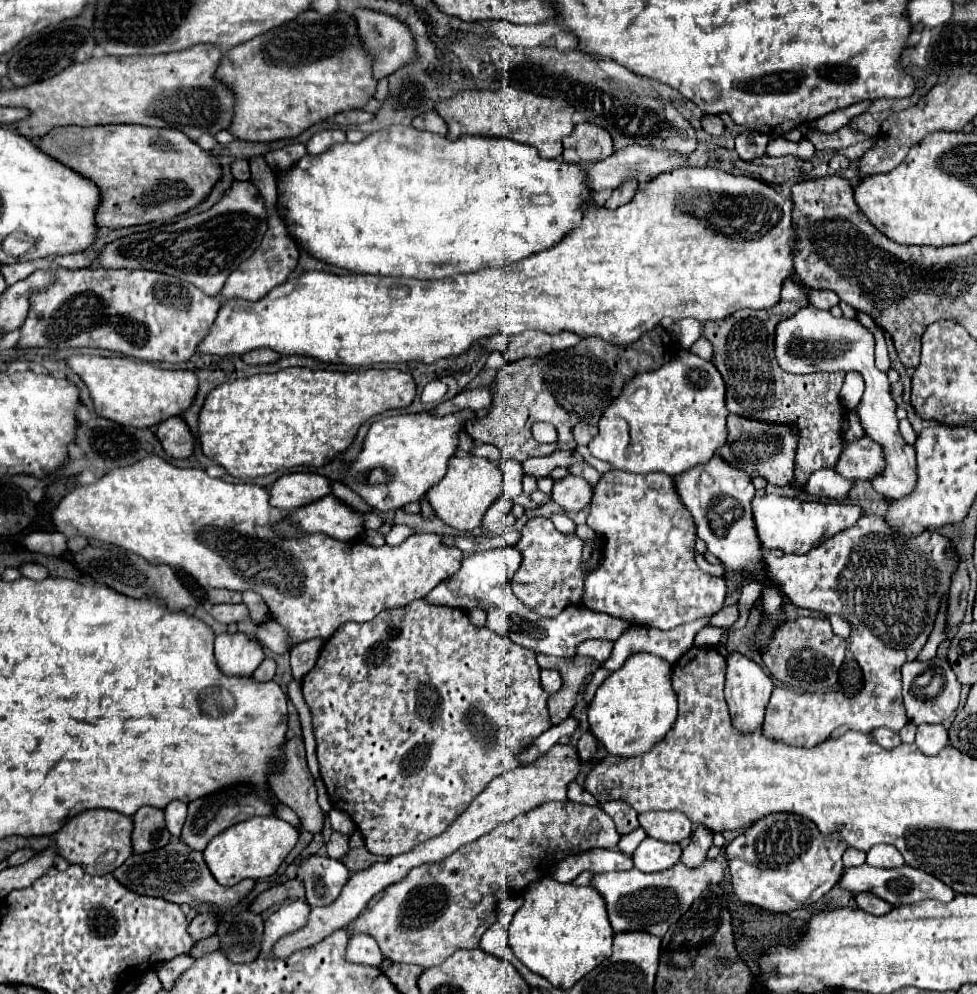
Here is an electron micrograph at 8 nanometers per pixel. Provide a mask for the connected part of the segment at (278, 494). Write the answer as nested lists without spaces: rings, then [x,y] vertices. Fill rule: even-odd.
[[[298,472],[286,474],[272,484],[270,490],[270,504],[282,510],[296,510],[298,506],[306,506],[318,498],[324,498],[332,492],[330,480],[312,474],[312,472]]]

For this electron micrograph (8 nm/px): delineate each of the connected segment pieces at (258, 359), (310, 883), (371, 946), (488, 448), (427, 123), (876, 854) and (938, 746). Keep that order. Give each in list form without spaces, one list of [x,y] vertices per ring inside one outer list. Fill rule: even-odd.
[[[258,348],[258,350],[250,350],[242,356],[242,360],[246,364],[268,364],[268,362],[276,362],[280,356],[278,352],[270,350],[270,348]]]
[[[310,856],[298,868],[298,878],[306,884],[306,902],[310,908],[328,906],[334,902],[348,876],[348,868],[328,856]]]
[[[354,934],[348,940],[348,950],[346,950],[346,960],[354,964],[364,964],[364,966],[374,966],[380,968],[384,956],[376,944],[374,938],[366,934]]]
[[[476,444],[472,454],[488,458],[488,460],[494,460],[494,464],[498,464],[502,460],[502,452],[496,446],[492,446],[492,444]]]
[[[432,110],[432,112],[426,112],[426,114],[418,116],[418,118],[414,118],[412,126],[418,128],[418,130],[426,130],[426,132],[440,134],[440,136],[446,136],[446,132],[448,132],[446,122],[444,122],[444,120],[442,120],[434,110]]]
[[[878,844],[868,850],[868,864],[878,868],[898,868],[898,866],[904,866],[906,862],[896,846]]]
[[[920,724],[916,732],[916,746],[926,756],[936,756],[948,744],[948,732],[942,724]]]

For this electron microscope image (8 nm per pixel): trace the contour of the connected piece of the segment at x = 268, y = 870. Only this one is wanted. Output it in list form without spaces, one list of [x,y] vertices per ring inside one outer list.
[[[256,816],[236,826],[230,826],[222,834],[210,840],[204,850],[204,860],[212,872],[212,876],[222,886],[234,886],[246,878],[258,880],[272,876],[284,858],[290,854],[294,844],[298,842],[298,830],[276,816]]]

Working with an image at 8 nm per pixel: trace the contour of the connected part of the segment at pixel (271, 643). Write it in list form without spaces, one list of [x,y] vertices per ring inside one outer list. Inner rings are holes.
[[[268,620],[268,622],[264,622],[264,624],[260,624],[260,626],[256,626],[258,630],[256,630],[256,638],[268,648],[268,650],[272,650],[272,652],[276,652],[276,654],[286,654],[286,652],[290,652],[290,642],[286,642],[286,638],[288,638],[288,634],[286,634],[286,630],[282,630],[282,626],[278,626],[274,620]]]

